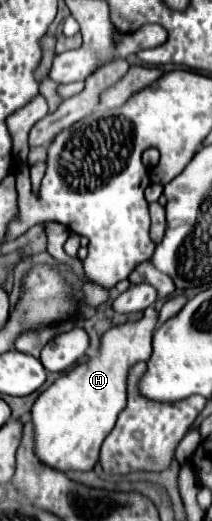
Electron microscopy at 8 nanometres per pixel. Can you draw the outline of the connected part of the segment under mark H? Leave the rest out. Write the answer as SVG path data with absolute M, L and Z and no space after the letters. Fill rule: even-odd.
M146 308L140 320L112 326L102 336L96 358L88 358L84 364L62 374L48 390L44 390L38 396L32 408L32 422L36 428L36 454L44 464L58 468L62 472L94 468L104 438L114 428L118 414L126 408L126 378L128 378L130 368L138 362L146 362L152 356L152 334L156 330L156 324L158 324L158 312L154 308Z

